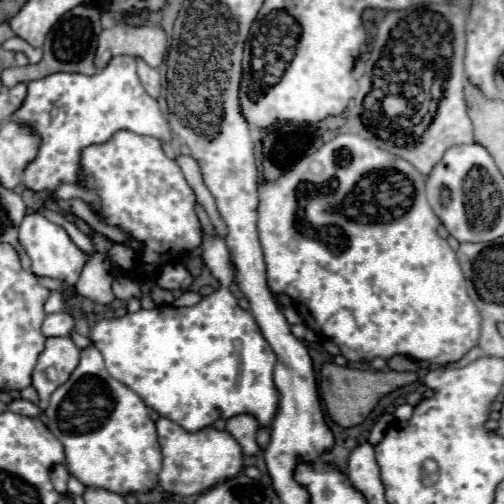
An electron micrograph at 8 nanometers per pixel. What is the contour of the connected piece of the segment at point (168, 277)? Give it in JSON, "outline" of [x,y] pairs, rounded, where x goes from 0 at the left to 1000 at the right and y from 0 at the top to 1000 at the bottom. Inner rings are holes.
{"outline":[[[327,526],[319,530],[319,542],[312,546],[312,565],[339,577],[355,577],[355,573],[371,577],[379,562],[383,562],[383,550],[363,526]]]}

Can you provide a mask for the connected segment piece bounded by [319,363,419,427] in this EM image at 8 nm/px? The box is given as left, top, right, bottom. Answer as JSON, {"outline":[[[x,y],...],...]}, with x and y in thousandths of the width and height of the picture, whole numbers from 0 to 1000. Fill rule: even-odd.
{"outline":[[[645,720],[637,732],[637,788],[641,800],[649,808],[649,819],[657,823],[657,831],[677,843],[677,847],[700,847],[712,843],[728,831],[728,823],[744,812],[744,804],[752,800],[752,792],[776,776],[784,776],[788,768],[823,760],[831,752],[827,740],[792,740],[780,732],[764,732],[764,736],[724,736],[724,732],[704,732],[704,728],[673,728],[665,720]]]}

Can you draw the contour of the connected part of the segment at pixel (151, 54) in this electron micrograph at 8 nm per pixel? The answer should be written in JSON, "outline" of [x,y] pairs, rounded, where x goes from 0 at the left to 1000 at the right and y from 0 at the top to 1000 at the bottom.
{"outline":[[[232,46],[204,58],[188,105],[188,133],[204,137],[232,109],[272,109],[300,133],[323,125],[331,97],[327,62],[319,50],[244,50]]]}

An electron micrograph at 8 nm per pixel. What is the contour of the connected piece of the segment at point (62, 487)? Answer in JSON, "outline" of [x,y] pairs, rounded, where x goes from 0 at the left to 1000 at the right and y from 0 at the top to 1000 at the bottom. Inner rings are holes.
{"outline":[[[109,923],[109,927],[105,927],[105,935],[101,935],[101,950],[105,950],[109,970],[113,970],[121,982],[133,982],[133,954],[137,954],[137,938],[133,938],[129,923]]]}

